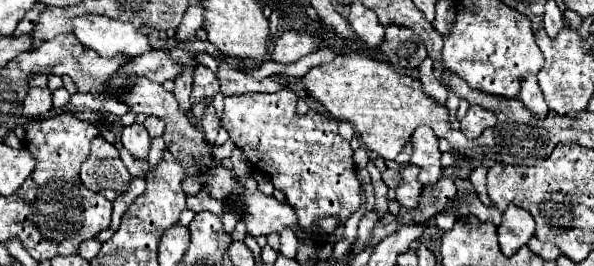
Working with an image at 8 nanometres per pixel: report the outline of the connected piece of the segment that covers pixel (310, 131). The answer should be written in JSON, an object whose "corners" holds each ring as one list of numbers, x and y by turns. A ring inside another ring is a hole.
{"corners":[[281,90,275,94,241,94,225,98,223,126,229,132,233,144,243,150,245,156,251,156,251,164,261,172,267,172,273,186,285,194,285,198,299,212,299,224,309,226,319,218,339,216,345,222,353,212,359,210,359,180,353,164,353,150,347,140,337,134,337,120,309,110,307,116,295,114,297,96,291,90]]}

